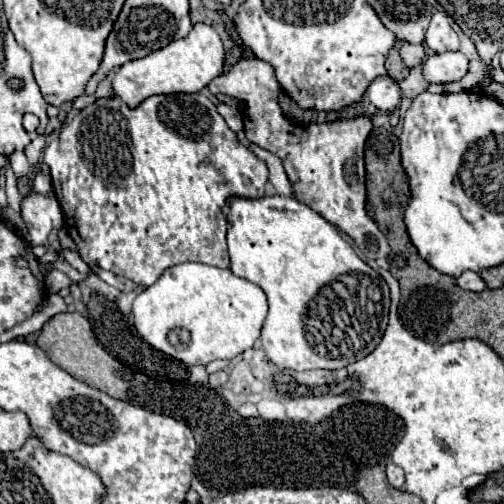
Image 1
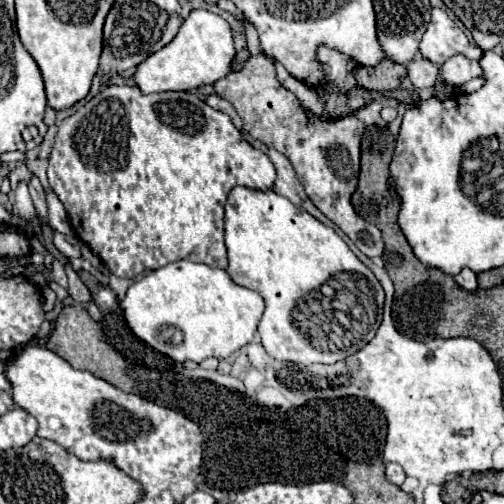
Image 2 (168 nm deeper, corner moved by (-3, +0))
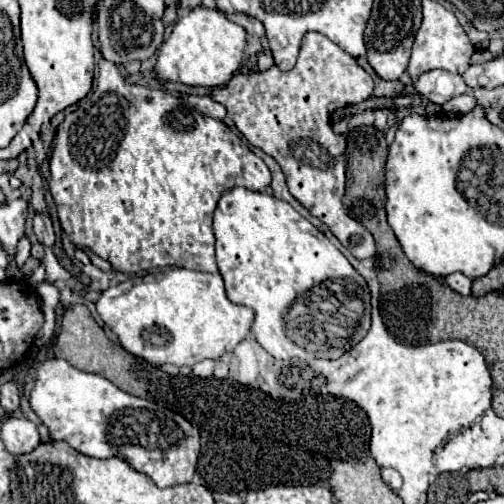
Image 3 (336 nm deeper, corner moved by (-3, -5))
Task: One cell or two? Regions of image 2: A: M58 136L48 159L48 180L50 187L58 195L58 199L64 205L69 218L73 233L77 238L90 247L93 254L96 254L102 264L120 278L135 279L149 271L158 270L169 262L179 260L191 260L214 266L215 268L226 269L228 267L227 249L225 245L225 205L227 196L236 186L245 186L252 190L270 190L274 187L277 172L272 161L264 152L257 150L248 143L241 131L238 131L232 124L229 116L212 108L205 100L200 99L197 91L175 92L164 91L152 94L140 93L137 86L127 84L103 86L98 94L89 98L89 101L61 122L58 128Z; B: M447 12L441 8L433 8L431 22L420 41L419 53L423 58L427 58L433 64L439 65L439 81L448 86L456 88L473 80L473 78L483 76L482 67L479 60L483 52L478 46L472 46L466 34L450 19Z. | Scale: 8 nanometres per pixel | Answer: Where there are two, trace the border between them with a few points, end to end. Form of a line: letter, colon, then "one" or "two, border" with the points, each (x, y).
A: one
B: two, border (478, 61), (475, 58), (456, 53), (439, 65)

